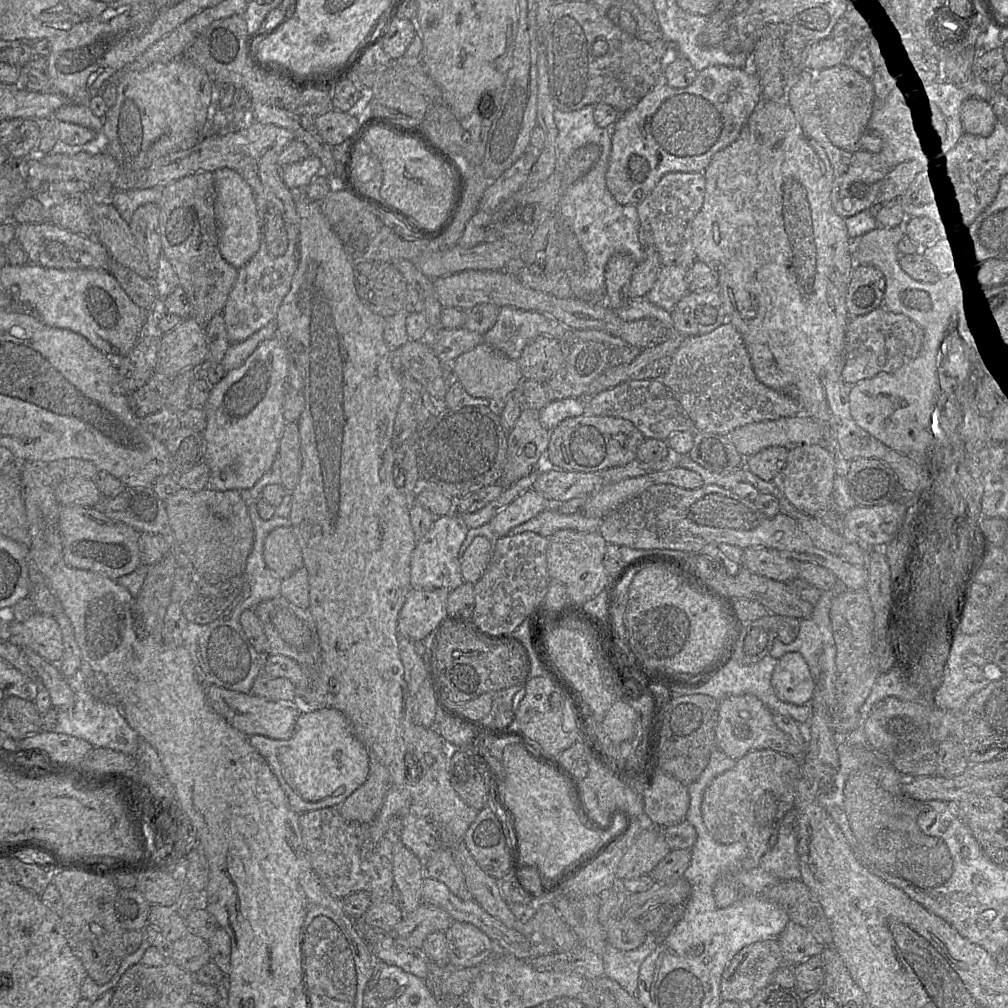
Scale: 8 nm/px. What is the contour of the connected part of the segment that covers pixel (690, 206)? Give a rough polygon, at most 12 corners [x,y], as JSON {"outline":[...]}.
{"outline":[[670,172],[636,205],[662,265],[645,296],[669,312],[696,261],[702,173]]}

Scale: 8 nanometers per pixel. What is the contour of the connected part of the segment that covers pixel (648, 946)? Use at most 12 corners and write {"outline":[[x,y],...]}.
{"outline":[[654,932],[631,951],[607,942],[604,975],[637,997],[640,967],[658,944]]}

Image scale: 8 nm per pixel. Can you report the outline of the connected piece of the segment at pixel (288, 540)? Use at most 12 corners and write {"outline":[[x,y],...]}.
{"outline":[[291,526],[268,534],[263,557],[282,580],[303,566]]}

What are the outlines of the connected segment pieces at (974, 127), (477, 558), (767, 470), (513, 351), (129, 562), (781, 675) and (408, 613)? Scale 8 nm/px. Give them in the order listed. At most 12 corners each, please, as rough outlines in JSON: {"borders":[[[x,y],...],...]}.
{"borders":[[[969,97],[963,131],[986,137],[997,121],[989,101]],[[474,538],[460,560],[464,582],[480,580],[493,545]],[[772,446],[745,458],[745,466],[772,481],[788,457],[785,447]],[[505,305],[483,343],[517,360],[539,335],[575,340],[551,313]],[[61,506],[63,558],[116,580],[141,533],[96,507]],[[798,652],[777,660],[771,684],[781,701],[810,704],[815,679]],[[412,588],[398,636],[416,642],[447,614],[447,588]]]}

